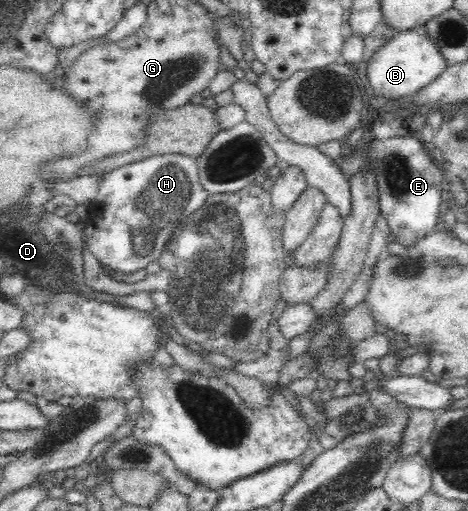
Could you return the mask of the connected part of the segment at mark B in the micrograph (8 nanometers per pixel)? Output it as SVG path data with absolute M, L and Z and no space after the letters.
M424 28L396 32L390 41L378 47L367 61L366 75L376 96L388 101L406 100L414 93L422 90L428 83L434 82L442 69L446 69L446 60L438 52L436 44L426 36Z

